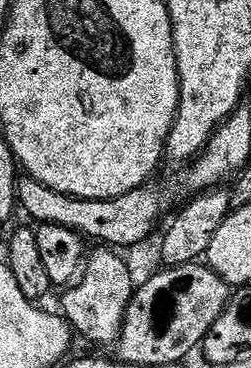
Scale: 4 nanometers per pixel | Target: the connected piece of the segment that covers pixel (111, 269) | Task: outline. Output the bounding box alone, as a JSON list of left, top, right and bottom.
[61,251,136,342]

